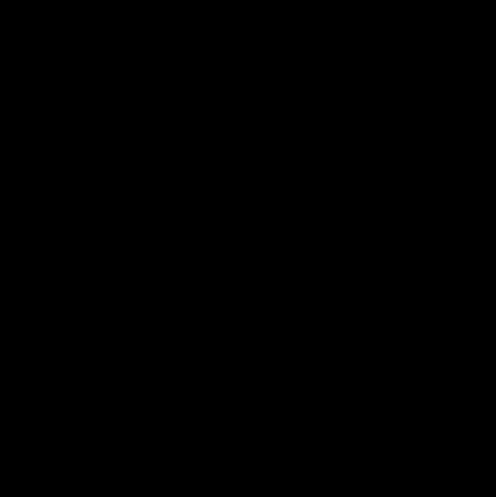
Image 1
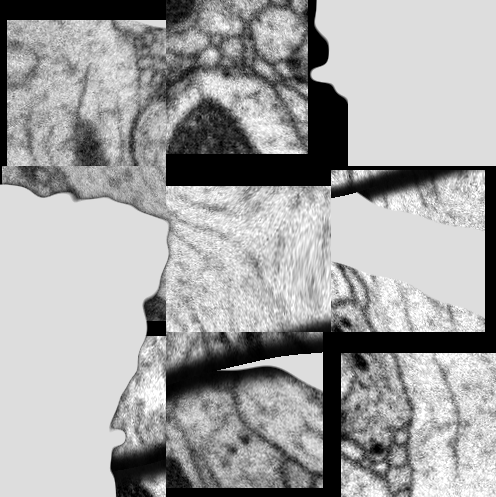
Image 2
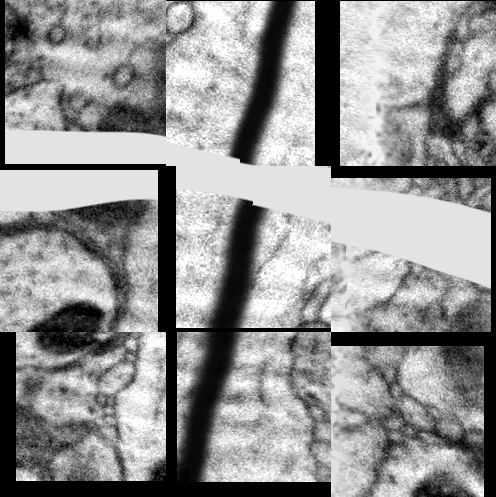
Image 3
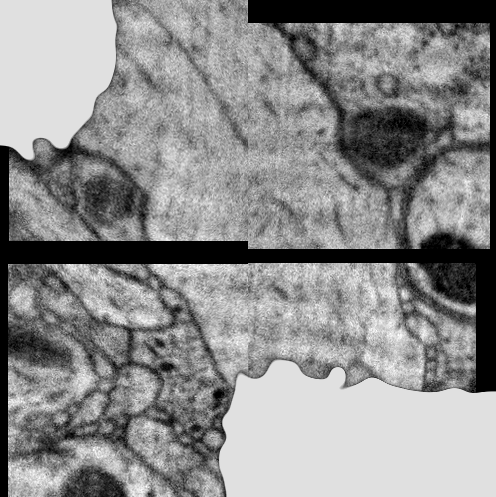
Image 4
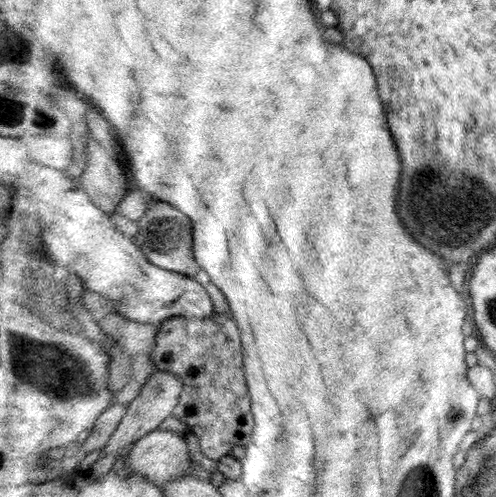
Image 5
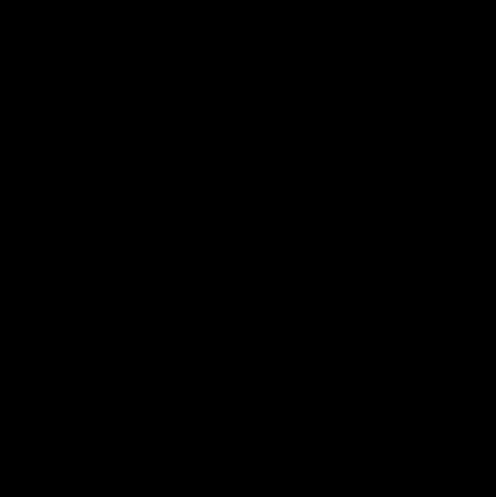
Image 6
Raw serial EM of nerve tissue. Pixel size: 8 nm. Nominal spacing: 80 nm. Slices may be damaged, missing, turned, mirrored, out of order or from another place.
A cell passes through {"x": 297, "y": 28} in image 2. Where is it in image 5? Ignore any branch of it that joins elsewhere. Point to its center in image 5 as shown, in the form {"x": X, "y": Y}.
{"x": 157, "y": 399}

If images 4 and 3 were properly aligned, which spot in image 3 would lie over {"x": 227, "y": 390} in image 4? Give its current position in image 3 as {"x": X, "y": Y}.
{"x": 292, "y": 384}

